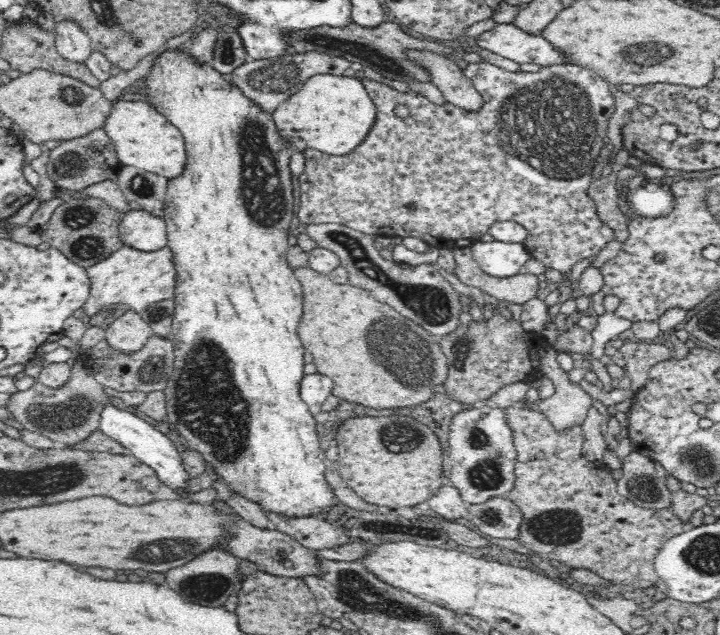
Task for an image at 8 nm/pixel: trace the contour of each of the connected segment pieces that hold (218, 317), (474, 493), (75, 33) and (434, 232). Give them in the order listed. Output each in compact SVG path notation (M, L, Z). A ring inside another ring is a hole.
M177 49L164 51L151 72L146 76L147 102L162 114L184 137L186 147L186 166L184 172L176 178L168 179L166 206L162 218L167 226L167 246L172 251L173 263L177 272L175 311L171 335L174 343L173 371L163 390L166 397L167 421L177 434L184 436L191 450L199 452L208 466L211 466L231 491L255 502L266 512L284 514L290 518L310 517L310 514L327 514L332 506L339 503L332 487L325 479L326 465L322 463L323 452L320 450L316 421L301 399L300 383L304 378L304 346L298 338L298 322L302 318L302 292L300 281L293 268L288 264L287 248L292 206L294 206L292 174L289 169L290 156L294 150L288 150L286 142L280 138L278 129L270 113L256 106L232 83L230 79L214 69L211 64L198 65L189 53Z
M491 404L475 406L454 414L450 422L448 450L452 470L449 479L467 504L486 502L488 498L506 496L516 480L518 453L502 408Z
M62 20L55 28L55 46L60 56L72 63L85 64L93 51L86 31L73 20Z
M478 62L478 64L469 64L463 72L465 78L472 82L473 88L476 88L483 97L482 109L478 113L466 111L452 103L436 105L411 90L408 93L398 92L398 90L394 90L386 84L362 78L362 85L368 90L370 98L376 105L376 123L366 136L366 140L362 140L358 150L352 150L346 156L328 156L328 154L316 152L316 150L306 150L304 152L305 169L298 177L301 196L300 209L297 214L300 222L304 225L336 222L336 224L350 227L364 234L375 235L376 237L400 236L400 238L406 238L412 236L420 238L437 248L459 249L471 247L481 236L488 233L490 226L494 222L516 221L524 226L526 232L528 232L523 245L529 250L530 256L542 262L547 268L554 268L558 272L568 273L576 262L580 262L584 258L590 258L590 256L596 256L608 242L615 239L614 229L610 229L606 223L600 220L598 211L596 211L596 204L588 195L588 190L594 182L592 168L594 168L596 158L600 156L602 146L605 145L602 140L608 133L609 120L615 113L615 99L612 90L610 90L611 84L595 74L592 69L570 63L542 67L539 72L508 72L508 70L498 68L494 64ZM397 104L404 104L410 109L410 114L406 119L398 118L394 114Z

